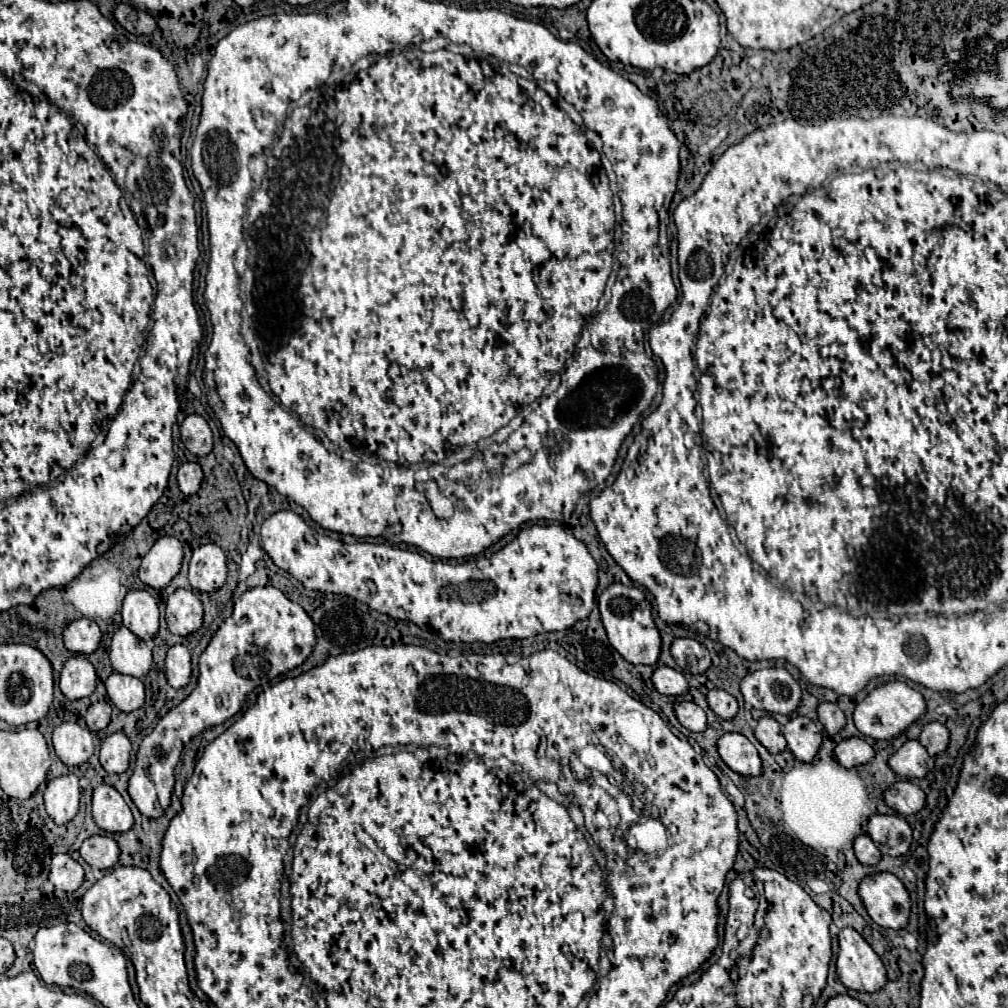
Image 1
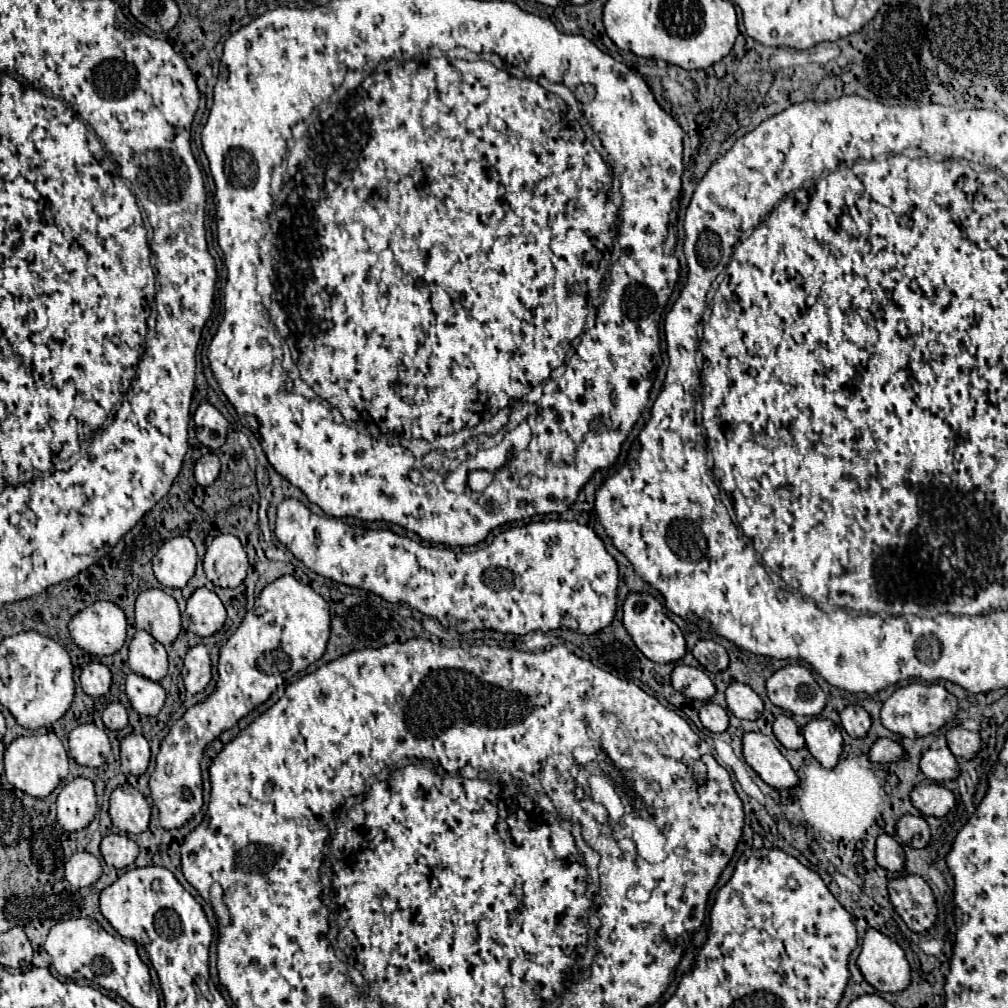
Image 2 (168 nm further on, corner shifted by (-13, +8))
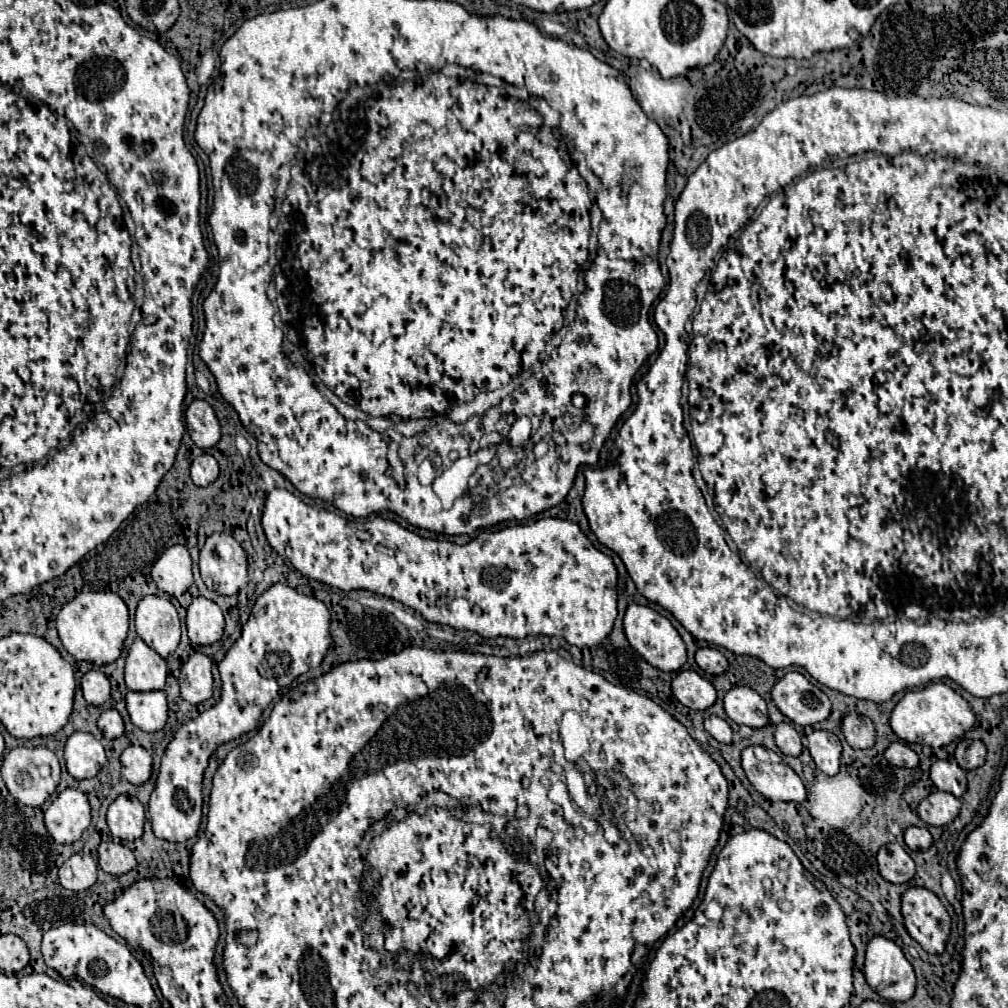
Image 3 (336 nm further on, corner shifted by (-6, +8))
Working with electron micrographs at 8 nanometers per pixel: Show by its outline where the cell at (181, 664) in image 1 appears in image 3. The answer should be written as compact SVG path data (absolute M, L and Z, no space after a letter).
M193 653L181 669L181 697L191 705L199 705L213 695L213 675L211 659L203 653Z

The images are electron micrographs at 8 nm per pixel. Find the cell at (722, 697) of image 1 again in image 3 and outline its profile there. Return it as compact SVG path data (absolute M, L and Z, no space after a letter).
M733 687L725 695L725 713L737 725L761 729L769 723L765 699L751 687Z

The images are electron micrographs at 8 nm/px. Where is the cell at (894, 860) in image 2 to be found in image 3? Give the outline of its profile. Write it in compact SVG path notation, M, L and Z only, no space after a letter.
M885 845L877 855L879 873L889 883L907 883L915 877L915 861L901 845Z

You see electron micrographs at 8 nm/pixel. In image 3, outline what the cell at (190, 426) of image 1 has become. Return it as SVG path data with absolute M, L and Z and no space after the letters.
M193 399L193 403L185 411L185 423L187 423L187 431L197 447L211 449L213 445L217 445L217 441L221 437L219 419L215 417L215 411L207 401Z

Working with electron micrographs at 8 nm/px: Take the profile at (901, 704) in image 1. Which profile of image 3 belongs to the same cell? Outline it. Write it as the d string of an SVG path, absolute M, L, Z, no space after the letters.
M931 683L923 689L907 691L891 713L891 729L899 739L929 747L947 747L949 743L961 739L975 725L977 719L969 703L945 683Z

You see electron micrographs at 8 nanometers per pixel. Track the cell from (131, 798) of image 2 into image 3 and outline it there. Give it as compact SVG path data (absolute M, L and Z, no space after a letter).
M119 795L107 809L107 825L113 837L121 841L135 841L143 835L145 809L129 795Z

